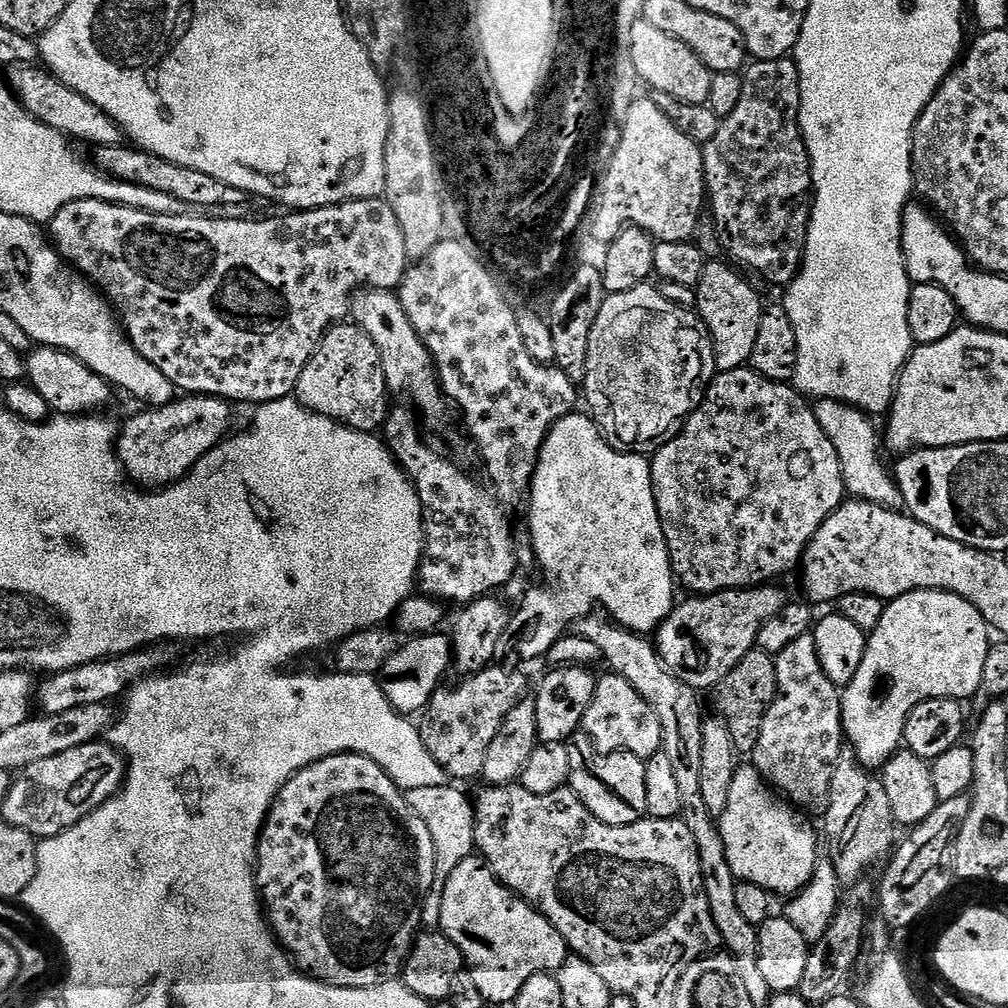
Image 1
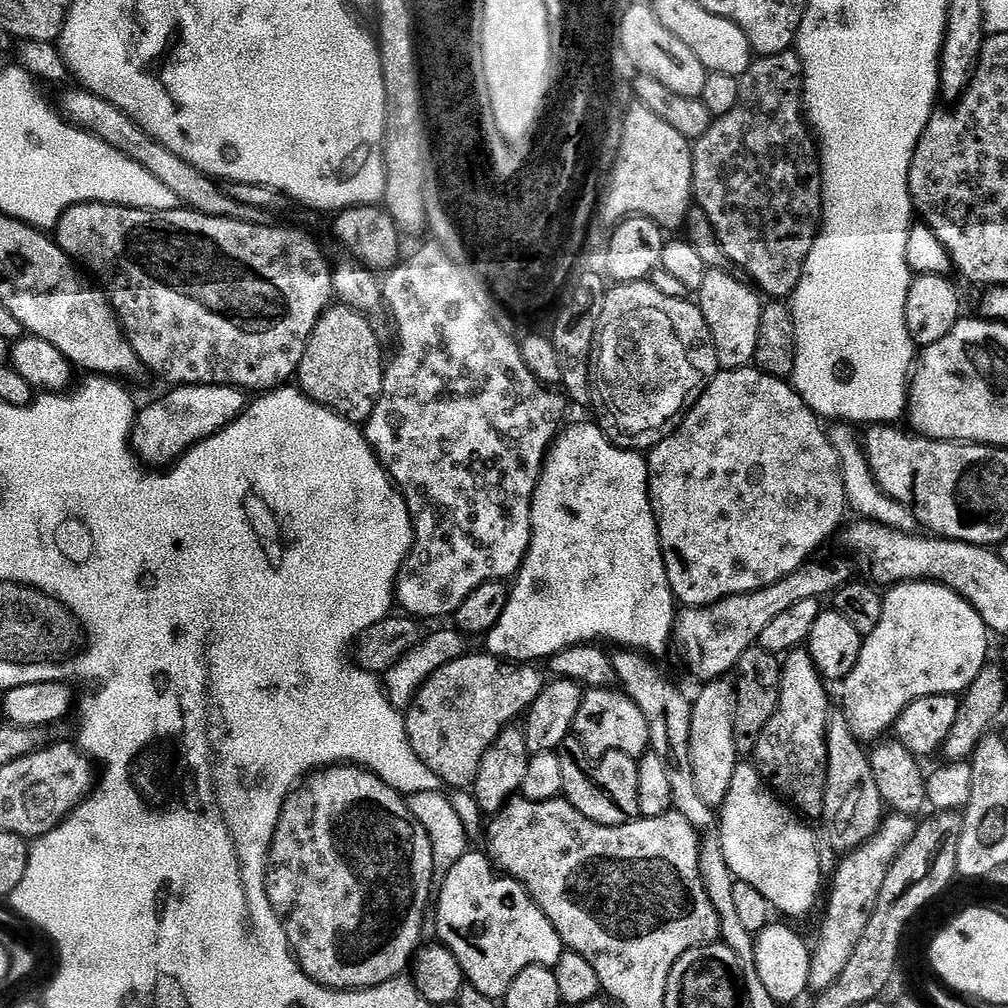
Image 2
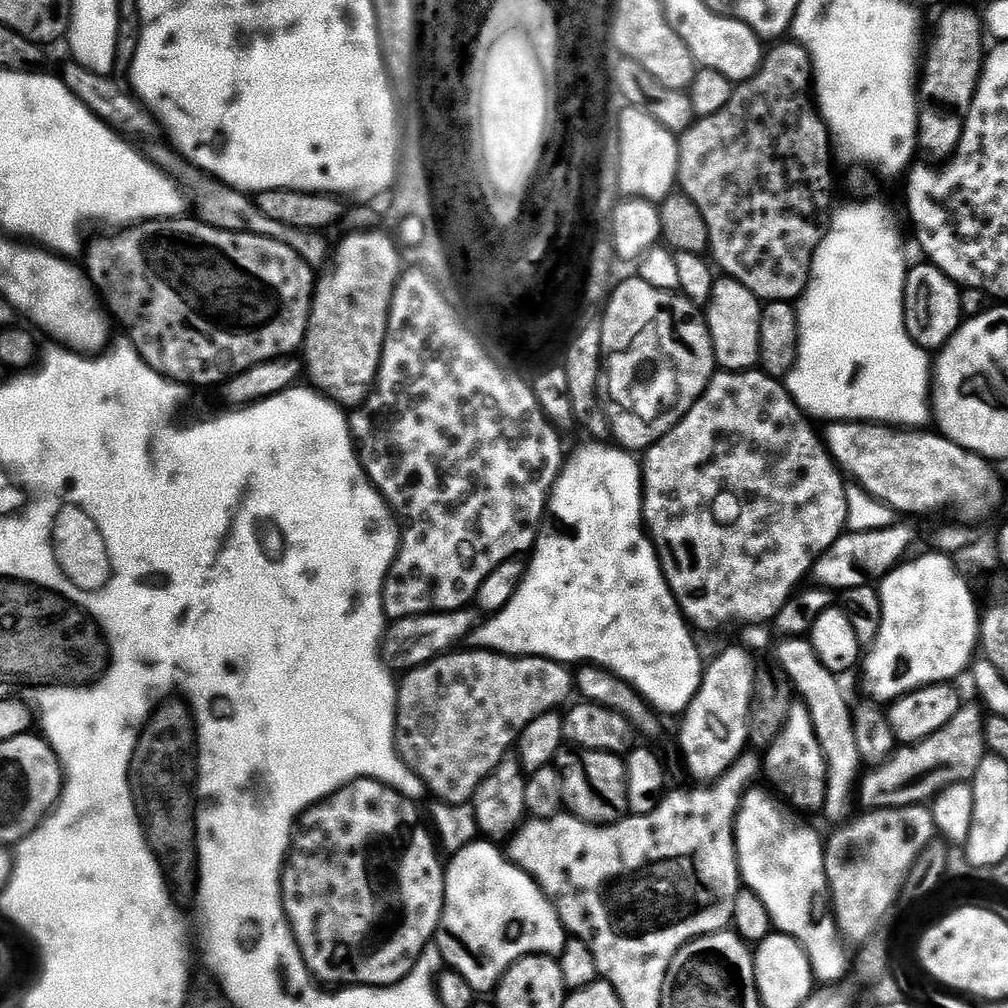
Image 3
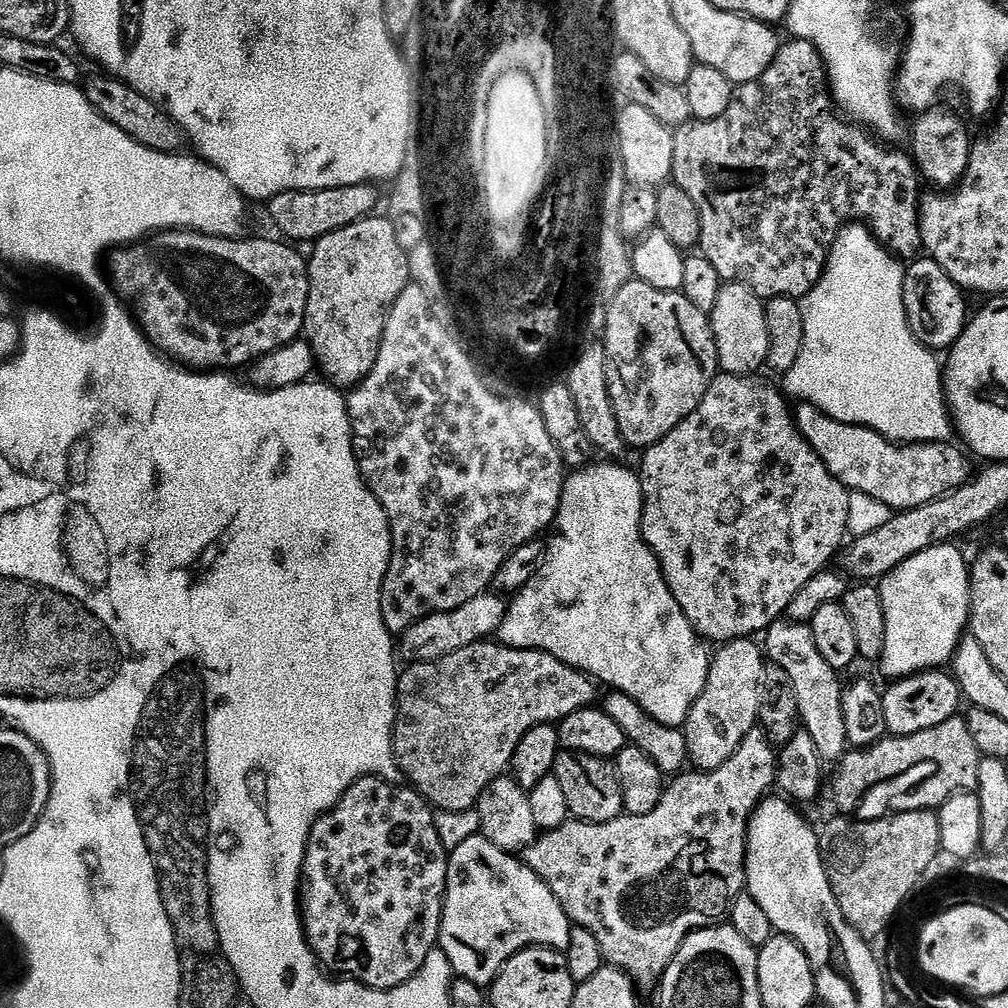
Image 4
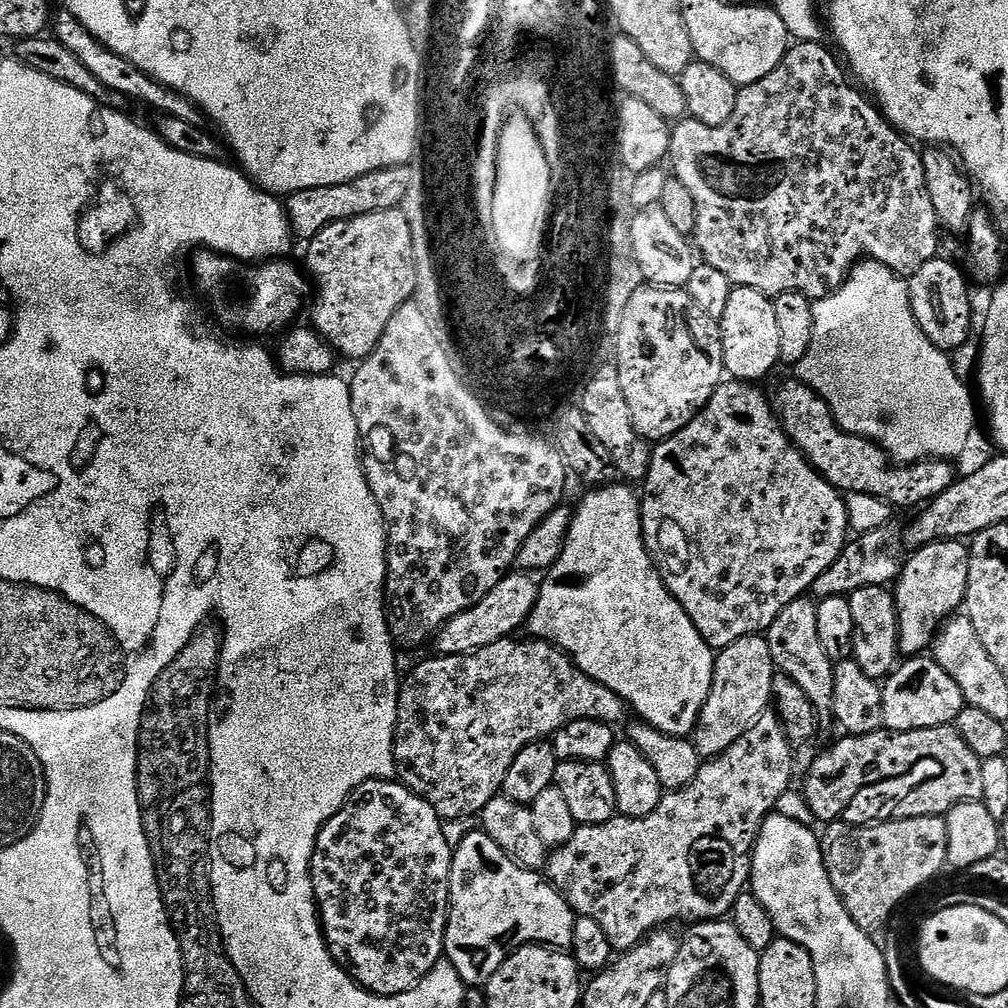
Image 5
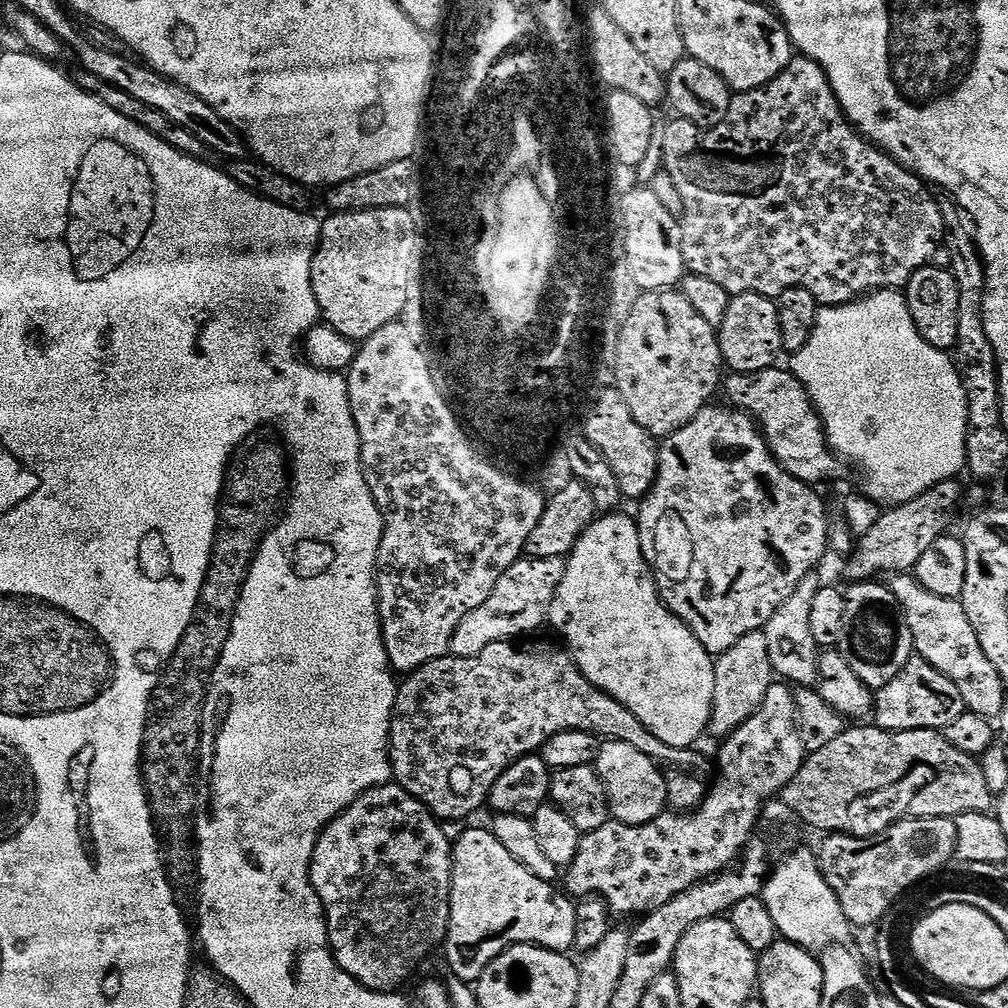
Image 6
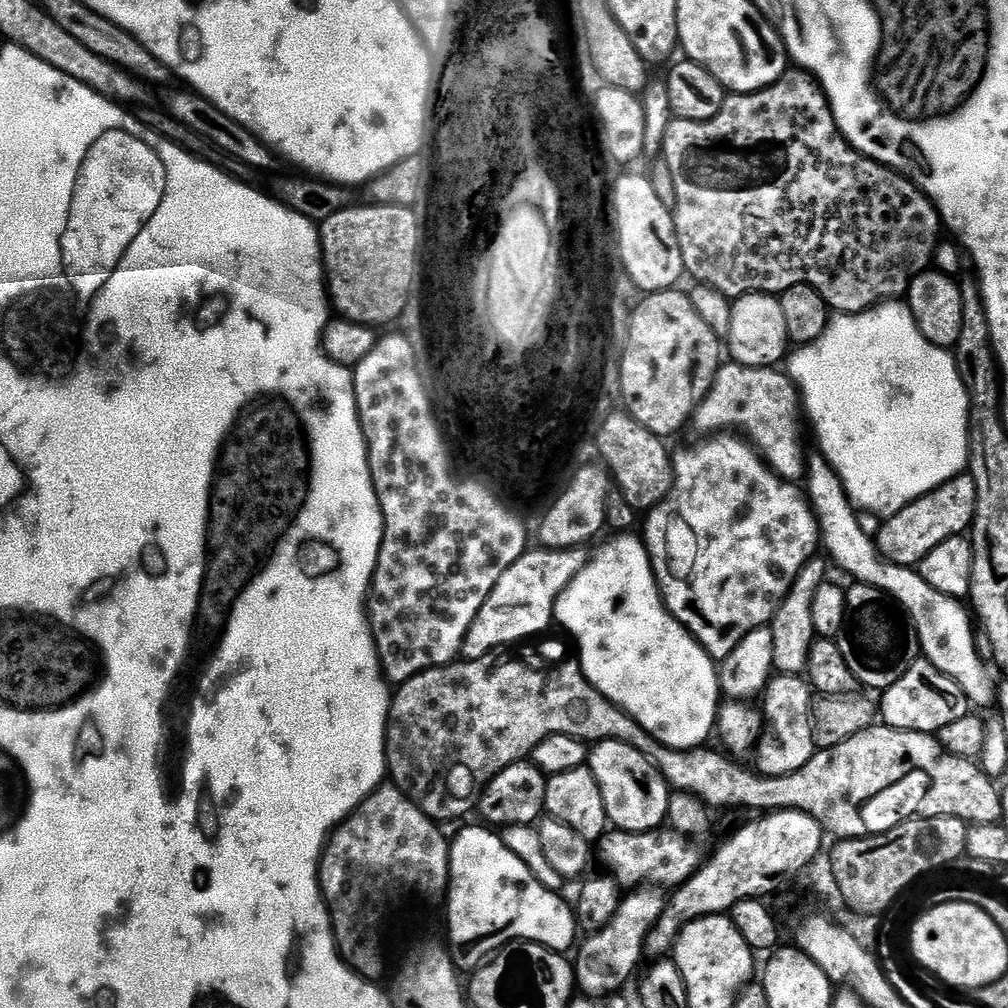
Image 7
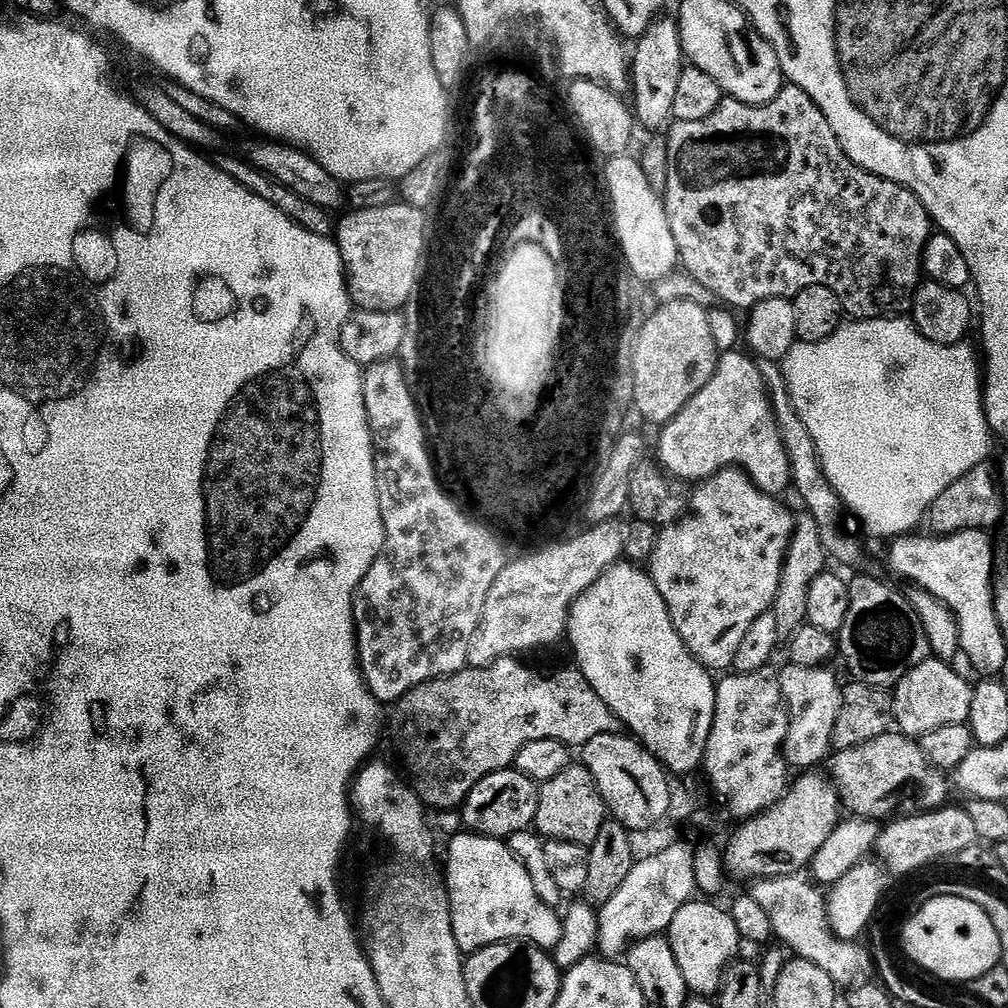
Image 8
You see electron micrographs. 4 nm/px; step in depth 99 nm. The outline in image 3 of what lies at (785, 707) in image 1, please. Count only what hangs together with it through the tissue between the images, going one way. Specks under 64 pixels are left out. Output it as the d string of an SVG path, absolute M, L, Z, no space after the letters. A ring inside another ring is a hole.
M794 702L790 706L788 717L778 738L774 738L772 745L763 753L762 772L765 777L768 775L767 783L793 809L801 813L819 813L823 809L828 789L828 763L822 754L822 746L818 746L818 734L814 734L810 710L803 702Z

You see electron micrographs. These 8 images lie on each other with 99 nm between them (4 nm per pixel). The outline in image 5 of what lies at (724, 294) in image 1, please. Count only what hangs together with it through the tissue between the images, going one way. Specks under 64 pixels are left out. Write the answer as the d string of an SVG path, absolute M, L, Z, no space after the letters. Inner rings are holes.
M733 287L732 293L728 298L726 298L726 308L722 310L722 314L718 317L718 324L720 324L720 360L719 363L722 365L724 363L723 371L727 373L729 372L731 379L736 382L760 382L756 380L760 380L764 375L767 374L768 371L771 370L772 367L777 367L779 363L780 355L777 352L777 326L774 322L774 308L773 301L769 299L769 297L763 296L758 290L750 290L749 288L738 288Z

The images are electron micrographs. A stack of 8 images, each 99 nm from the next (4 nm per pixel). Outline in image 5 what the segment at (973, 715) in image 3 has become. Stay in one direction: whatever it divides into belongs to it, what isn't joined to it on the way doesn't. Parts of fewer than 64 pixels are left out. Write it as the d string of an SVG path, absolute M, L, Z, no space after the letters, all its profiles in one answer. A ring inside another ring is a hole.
M955 727L931 728L930 730L910 730L909 732L889 732L886 730L888 746L878 746L876 750L876 783L884 782L890 778L898 778L911 770L916 762L922 759L940 759L946 762L946 770L949 781L946 782L946 790L936 806L945 814L955 804L961 804L967 800L983 800L982 794L982 761L976 757L974 750L962 742Z

